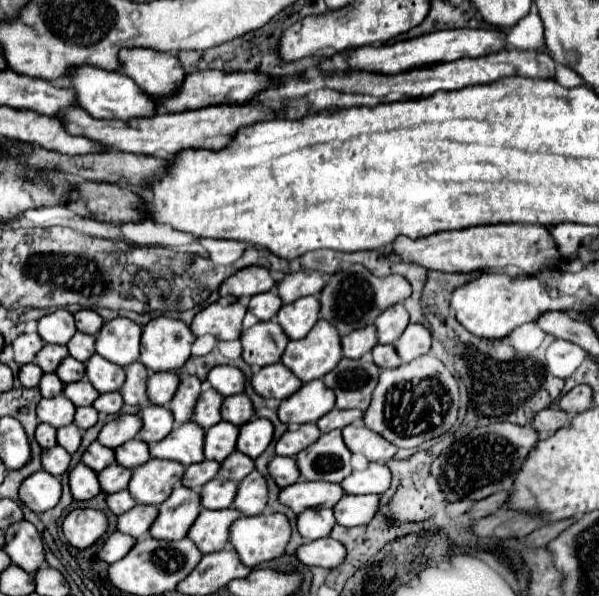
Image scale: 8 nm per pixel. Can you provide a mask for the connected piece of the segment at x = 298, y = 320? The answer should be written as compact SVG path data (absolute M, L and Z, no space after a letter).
M301 297L295 303L283 305L277 313L279 325L289 335L289 339L301 339L317 323L319 307L321 305L319 305L317 297Z

